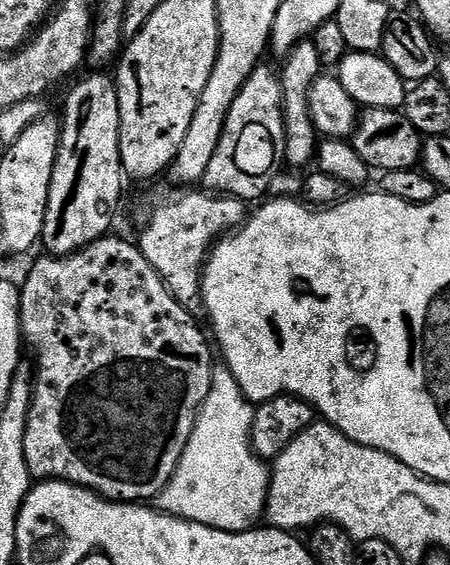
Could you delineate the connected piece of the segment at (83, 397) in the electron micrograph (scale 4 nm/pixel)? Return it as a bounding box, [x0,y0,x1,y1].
[19,234,213,502]

